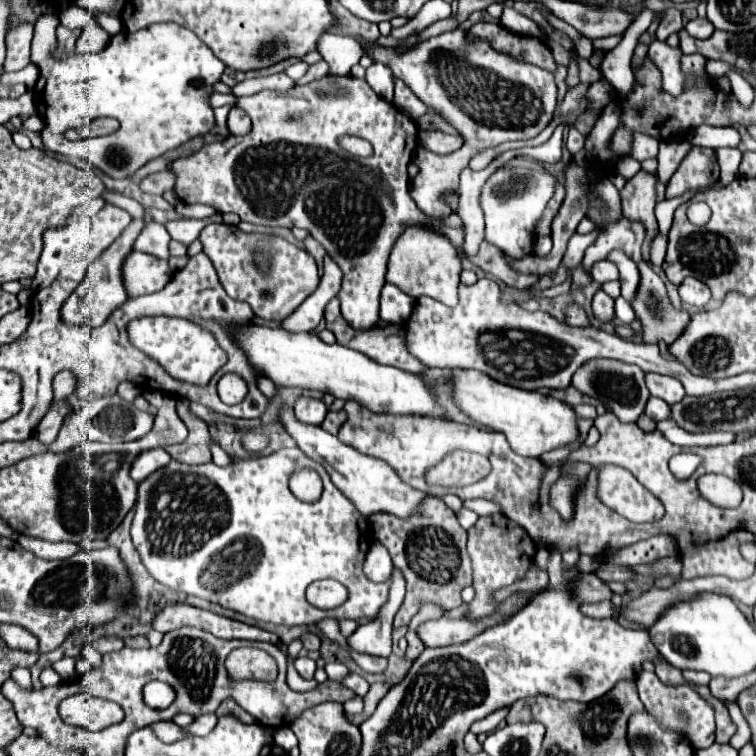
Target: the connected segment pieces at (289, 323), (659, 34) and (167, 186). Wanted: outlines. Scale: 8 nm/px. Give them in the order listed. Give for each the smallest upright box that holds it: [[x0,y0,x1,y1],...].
[[282,303,324,333],[656,7,684,41],[138,169,174,195]]

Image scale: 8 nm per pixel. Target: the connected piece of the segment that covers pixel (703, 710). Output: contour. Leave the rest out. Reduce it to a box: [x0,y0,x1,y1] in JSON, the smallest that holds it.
[636,671,714,749]

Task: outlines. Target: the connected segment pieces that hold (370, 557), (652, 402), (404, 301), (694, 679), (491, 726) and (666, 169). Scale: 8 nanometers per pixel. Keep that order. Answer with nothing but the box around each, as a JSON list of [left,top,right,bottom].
[[363,540,392,583],[644,397,670,421],[380,283,414,323],[684,671,712,685],[470,707,508,733],[660,139,690,183]]

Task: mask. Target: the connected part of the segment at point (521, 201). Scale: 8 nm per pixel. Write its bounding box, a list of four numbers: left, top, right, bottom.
[480,157,554,259]

